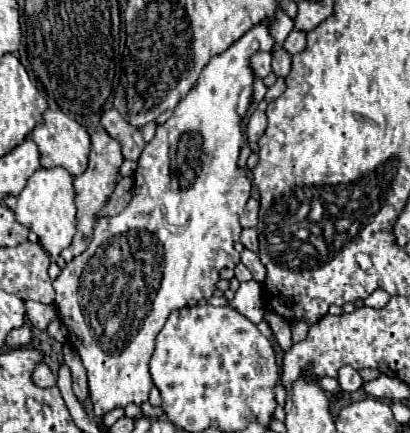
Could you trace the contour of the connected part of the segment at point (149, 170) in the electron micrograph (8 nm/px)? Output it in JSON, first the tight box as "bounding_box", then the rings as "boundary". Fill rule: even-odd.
{"bounding_box":[54,16,274,416],"boundary":[[[274,16],[252,26],[240,40],[204,66],[196,88],[178,102],[170,120],[158,126],[152,142],[146,144],[138,160],[134,196],[128,206],[116,216],[98,218],[90,246],[74,262],[66,264],[54,280],[54,304],[62,324],[68,328],[68,342],[76,348],[88,372],[88,388],[96,416],[104,416],[118,406],[124,408],[130,402],[148,402],[152,388],[148,364],[154,354],[154,340],[164,322],[174,310],[190,308],[200,300],[208,300],[216,290],[220,270],[234,268],[240,262],[240,254],[234,250],[242,230],[238,218],[244,212],[252,188],[248,172],[236,166],[240,148],[244,146],[240,122],[252,106],[254,70],[250,58],[256,52],[272,50],[272,22]]]}

